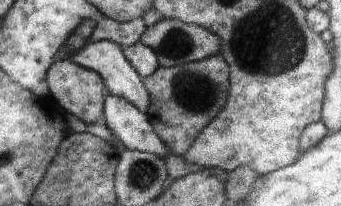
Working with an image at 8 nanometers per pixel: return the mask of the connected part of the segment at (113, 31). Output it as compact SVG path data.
M141 17L132 18L131 21L114 21L110 18L100 18L95 21L93 41L103 39L112 40L122 48L135 45L139 42L144 30L147 28Z

